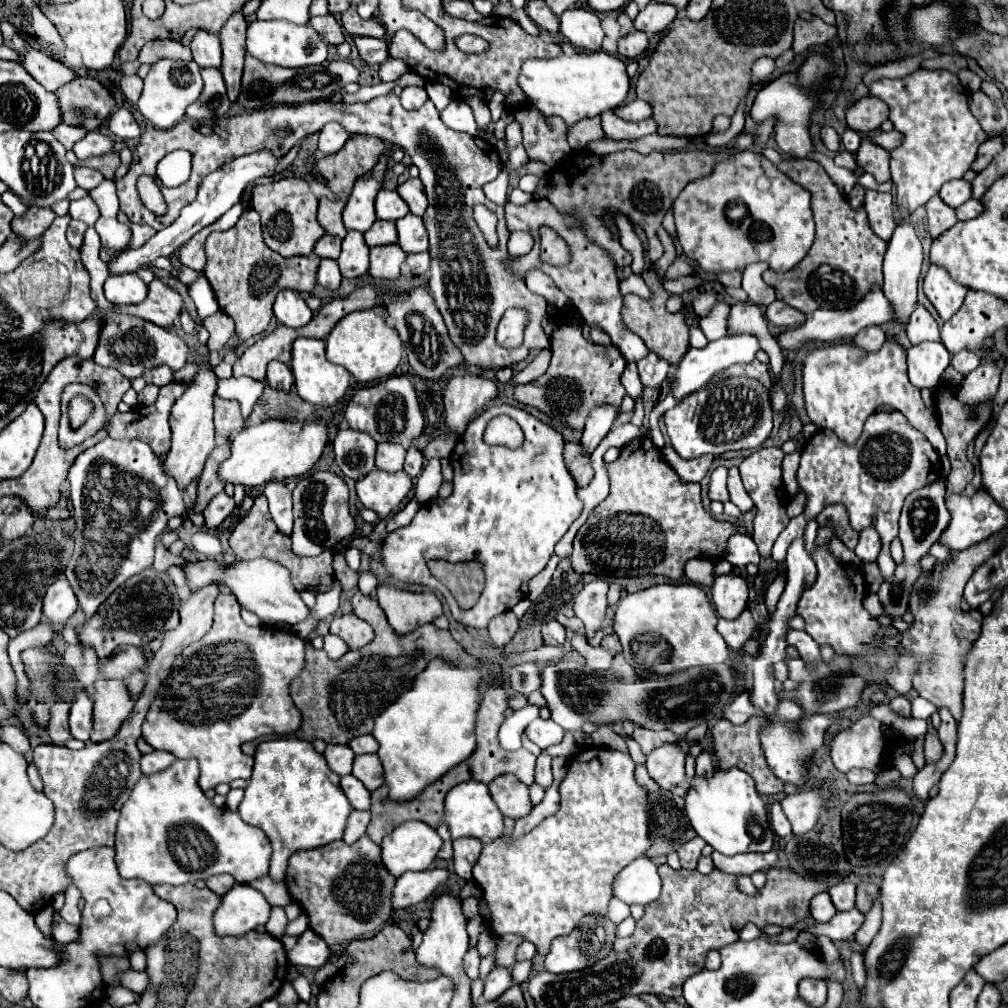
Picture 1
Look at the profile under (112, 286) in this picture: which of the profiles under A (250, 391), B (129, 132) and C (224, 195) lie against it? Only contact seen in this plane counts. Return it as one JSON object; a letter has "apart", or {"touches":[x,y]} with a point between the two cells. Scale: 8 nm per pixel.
{"A":"apart","B":"apart","C":{"touches":[122,274]}}

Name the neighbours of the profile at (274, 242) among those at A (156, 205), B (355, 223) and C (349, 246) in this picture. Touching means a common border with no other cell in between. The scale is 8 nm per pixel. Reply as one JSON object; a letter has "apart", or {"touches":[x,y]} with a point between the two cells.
{"A":"apart","B":"apart","C":"apart"}

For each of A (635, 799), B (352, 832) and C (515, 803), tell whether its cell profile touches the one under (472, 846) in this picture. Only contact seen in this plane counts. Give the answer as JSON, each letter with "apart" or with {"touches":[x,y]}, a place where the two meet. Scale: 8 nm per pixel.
{"A":{"touches":[477,860]},"B":"apart","C":"apart"}

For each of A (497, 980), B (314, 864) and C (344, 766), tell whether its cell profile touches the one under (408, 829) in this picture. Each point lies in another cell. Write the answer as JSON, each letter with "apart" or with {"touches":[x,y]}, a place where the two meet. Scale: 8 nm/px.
{"A":"apart","B":{"touches":[383,863]},"C":"apart"}

